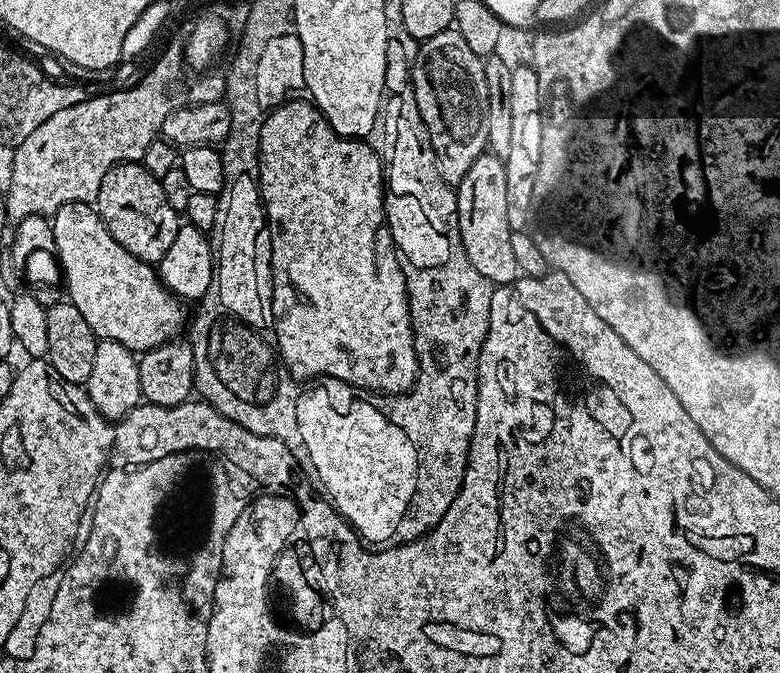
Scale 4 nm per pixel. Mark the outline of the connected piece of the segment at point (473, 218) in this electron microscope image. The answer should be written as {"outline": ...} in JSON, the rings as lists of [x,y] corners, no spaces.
{"outline":[[[495,154],[479,156],[466,170],[466,178],[455,189],[456,213],[460,227],[460,241],[470,258],[470,266],[489,280],[493,286],[512,285],[521,275],[511,245],[512,227],[506,219],[506,170],[504,161]]]}

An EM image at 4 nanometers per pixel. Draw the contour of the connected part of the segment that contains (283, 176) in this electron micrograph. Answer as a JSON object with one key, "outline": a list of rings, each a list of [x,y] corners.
{"outline":[[[289,98],[277,106],[266,118],[259,136],[260,186],[259,201],[262,205],[260,214],[265,219],[268,238],[268,320],[266,322],[248,322],[242,314],[238,316],[260,344],[267,348],[274,358],[282,358],[282,368],[290,378],[295,389],[295,407],[310,389],[329,389],[335,385],[351,389],[356,393],[372,396],[396,396],[397,393],[412,393],[418,379],[423,375],[423,360],[420,360],[419,345],[416,344],[415,312],[412,312],[412,299],[402,298],[402,278],[396,270],[396,262],[390,250],[388,236],[380,228],[380,186],[384,183],[384,164],[377,155],[375,147],[363,139],[343,138],[329,124],[326,117],[311,99],[295,100]]]}

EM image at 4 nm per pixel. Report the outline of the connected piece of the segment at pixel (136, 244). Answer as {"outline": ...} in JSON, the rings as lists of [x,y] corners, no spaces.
{"outline":[[[137,161],[116,164],[106,172],[94,206],[111,237],[140,261],[151,264],[158,264],[170,250],[180,225],[180,214],[168,203],[161,179]]]}

